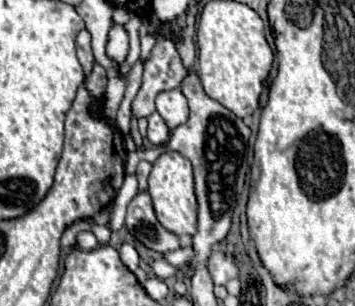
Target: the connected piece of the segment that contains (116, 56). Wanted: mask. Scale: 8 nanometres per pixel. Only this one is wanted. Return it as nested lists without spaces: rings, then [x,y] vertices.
[[[112,24],[108,30],[108,42],[106,42],[106,56],[116,64],[116,72],[120,78],[124,78],[124,74],[120,72],[120,66],[126,62],[128,56],[128,32],[124,30],[122,24]]]

